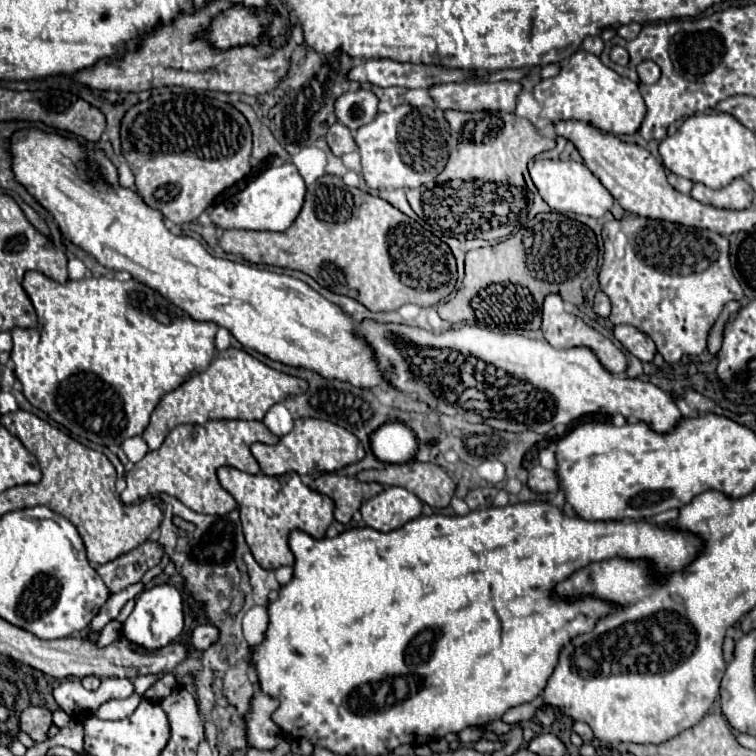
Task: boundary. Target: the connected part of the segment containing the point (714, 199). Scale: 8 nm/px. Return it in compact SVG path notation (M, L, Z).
M738 177L722 189L710 189L702 183L696 183L690 195L700 203L708 203L722 209L746 209L752 203L754 191L742 177Z

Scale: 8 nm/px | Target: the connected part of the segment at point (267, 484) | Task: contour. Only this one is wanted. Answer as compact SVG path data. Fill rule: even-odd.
M234 467L218 469L220 485L238 501L240 519L246 543L254 559L264 569L278 569L282 565L292 565L292 551L288 547L288 535L294 529L300 529L314 539L322 539L326 529L334 521L334 501L318 491L308 489L298 473L286 473L280 477L268 477L264 473L250 475Z

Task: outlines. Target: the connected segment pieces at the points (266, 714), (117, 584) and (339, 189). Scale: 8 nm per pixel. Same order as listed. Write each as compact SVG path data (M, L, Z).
M256 693L252 701L252 713L248 717L248 743L256 749L270 749L282 737L280 729L270 719L272 711L278 707L278 699L266 697L264 693Z
M146 541L140 547L132 549L126 555L120 555L118 559L96 567L98 575L102 577L104 585L110 593L124 591L128 585L134 585L142 579L142 575L160 563L162 559L162 547L158 543Z
M322 175L318 181L308 185L306 201L296 221L282 233L272 231L224 231L220 247L226 253L242 255L254 265L278 265L308 273L324 289L346 295L362 303L370 311L398 311L406 303L420 307L436 305L446 299L456 285L456 261L450 247L440 241L434 233L424 229L420 223L392 207L388 201L374 197L356 187L348 187L336 175Z

